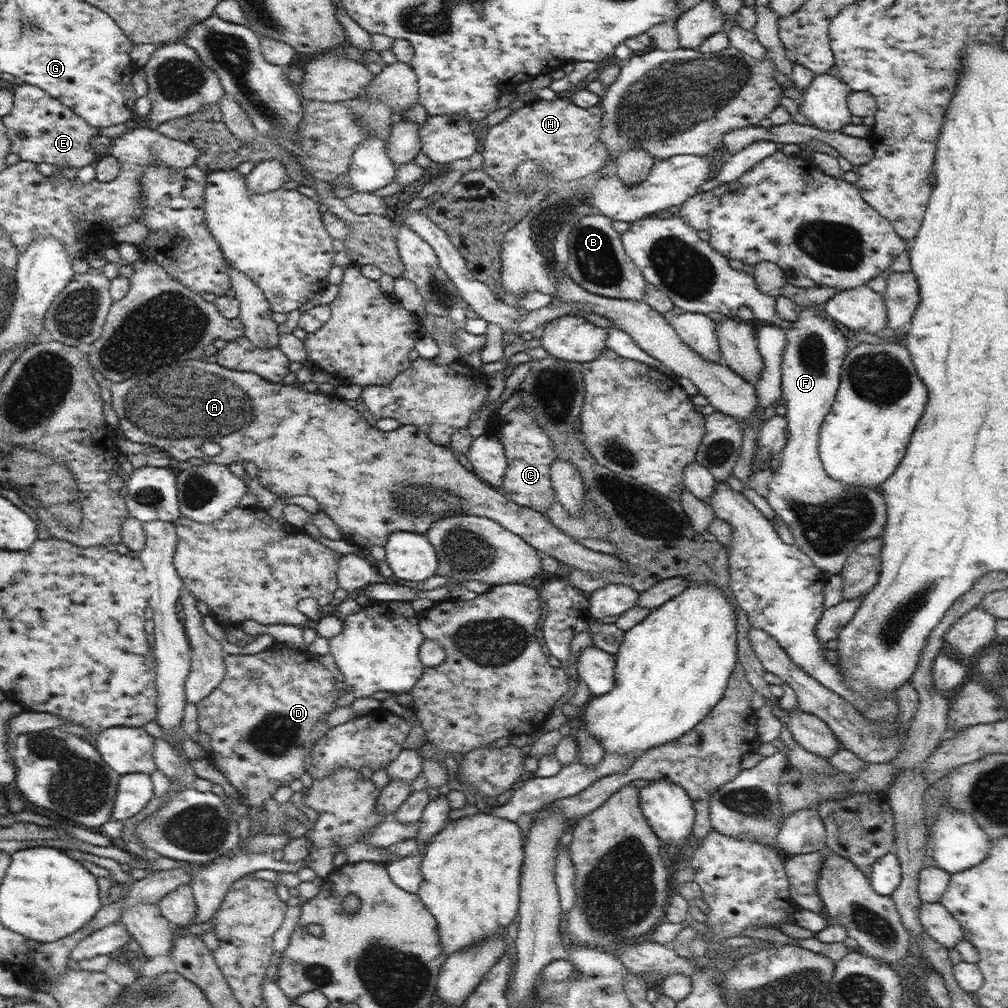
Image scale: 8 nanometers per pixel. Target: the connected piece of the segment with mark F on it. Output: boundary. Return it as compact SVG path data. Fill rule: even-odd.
M801 305L798 318L785 330L786 350L782 356L781 394L786 398L785 417L790 437L781 450L780 461L769 483L767 501L787 524L802 553L824 574L838 574L850 552L865 540L882 536L887 506L880 489L849 484L830 478L819 457L819 430L832 408L841 383L847 339L834 319L819 316L812 305Z

